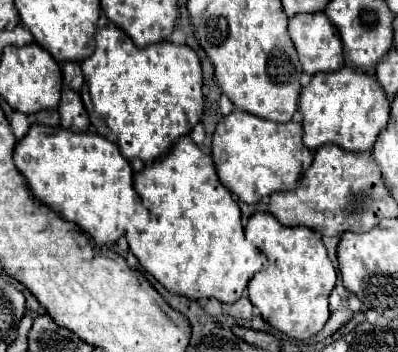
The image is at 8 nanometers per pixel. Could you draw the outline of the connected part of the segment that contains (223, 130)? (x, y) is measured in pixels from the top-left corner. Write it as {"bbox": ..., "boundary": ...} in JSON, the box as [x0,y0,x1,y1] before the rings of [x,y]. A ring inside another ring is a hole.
{"bbox":[211,110,313,204],"boundary":[[[233,110],[217,124],[211,144],[211,158],[221,184],[245,204],[257,204],[273,192],[293,190],[313,162],[313,152],[303,146],[301,134],[299,122],[275,124],[249,112]]]}

